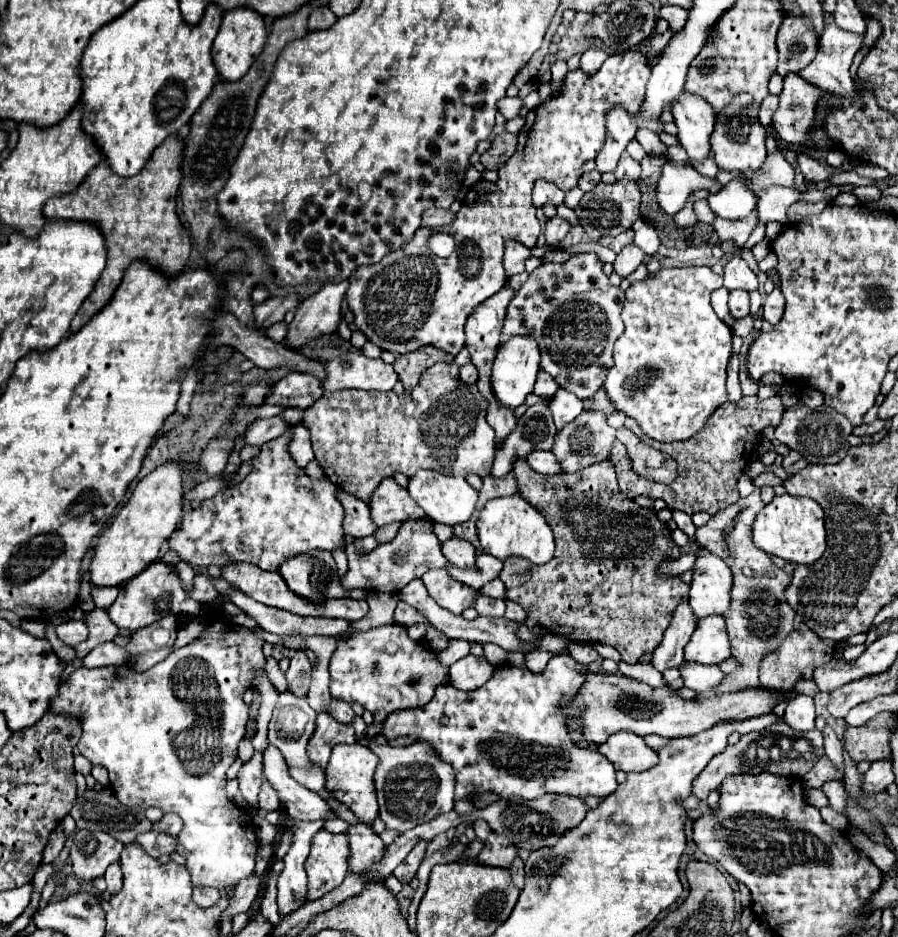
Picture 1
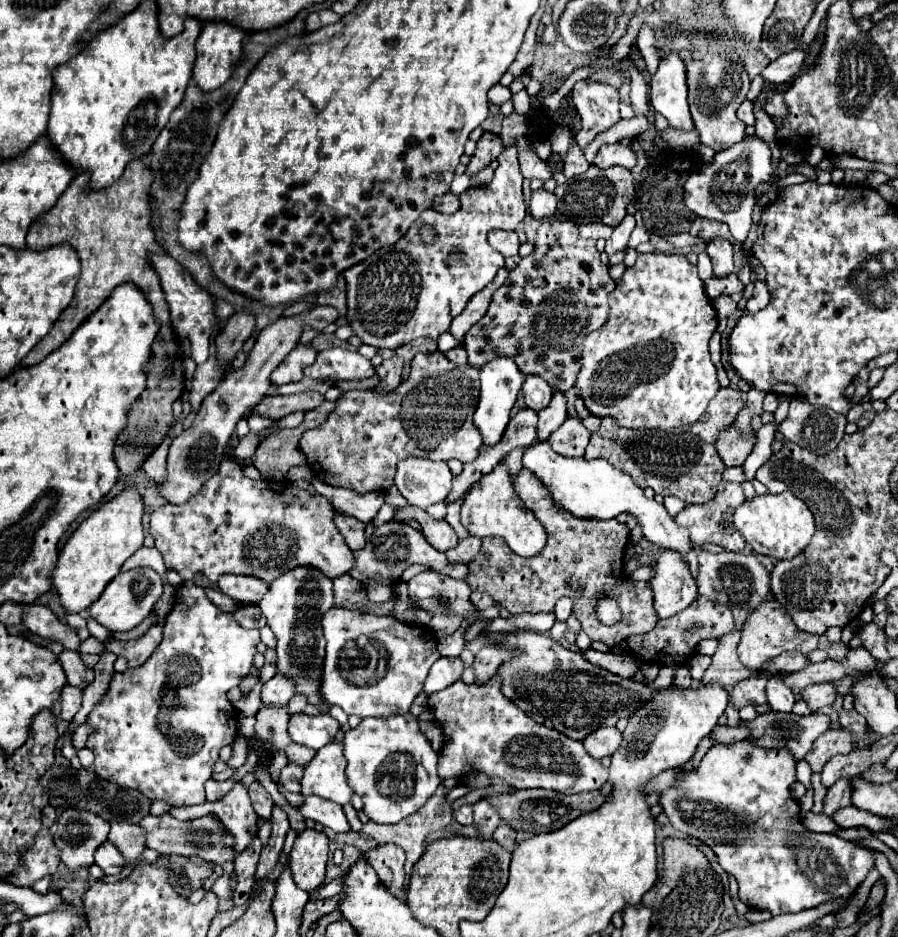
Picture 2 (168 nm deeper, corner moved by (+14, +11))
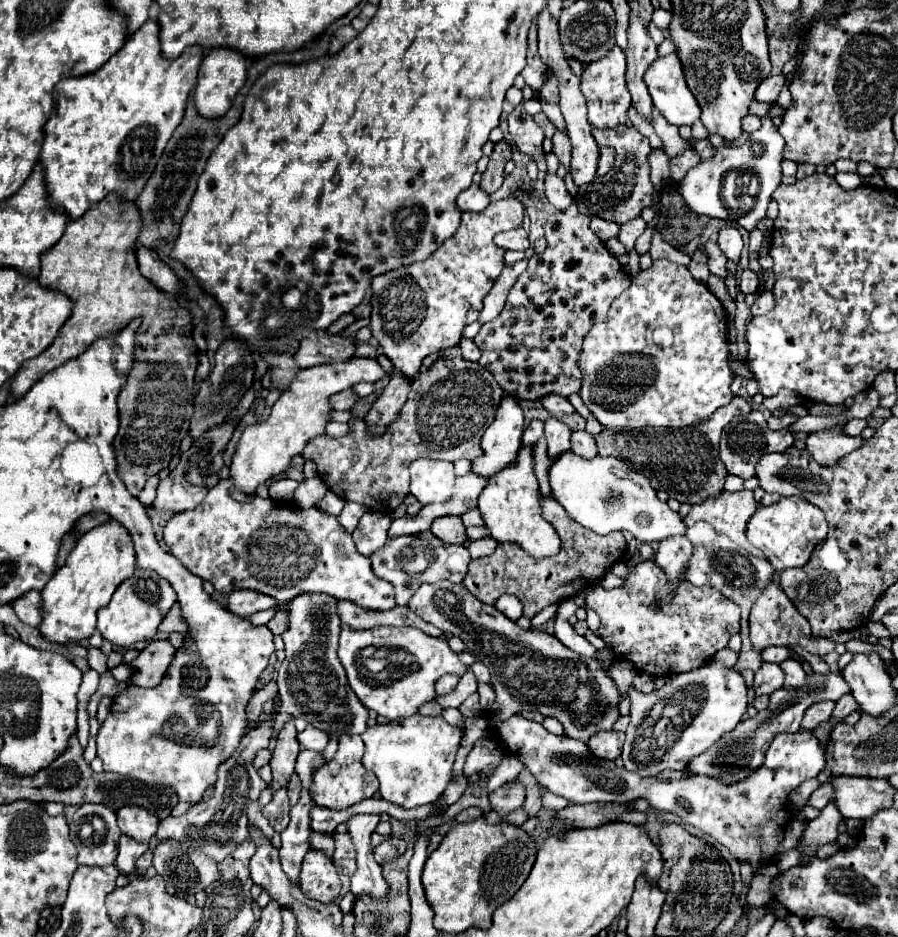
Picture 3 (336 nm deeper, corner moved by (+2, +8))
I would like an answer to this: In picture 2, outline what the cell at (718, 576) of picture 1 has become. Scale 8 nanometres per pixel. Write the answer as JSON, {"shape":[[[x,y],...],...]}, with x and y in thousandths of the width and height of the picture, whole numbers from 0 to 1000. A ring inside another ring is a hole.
{"shape":[[[599,471],[586,479],[584,498],[606,515],[615,535],[628,545],[637,547],[639,552],[675,556],[688,552],[690,547],[699,547],[710,554],[710,560],[715,562],[715,571],[719,577],[742,586],[753,586],[759,592],[771,586],[766,567],[753,560],[753,556],[744,550],[739,539],[731,537],[728,533],[722,533],[699,505],[679,496],[673,490],[664,490],[661,494],[661,492],[650,492],[650,488],[628,488],[617,483],[608,471],[606,473]]]}

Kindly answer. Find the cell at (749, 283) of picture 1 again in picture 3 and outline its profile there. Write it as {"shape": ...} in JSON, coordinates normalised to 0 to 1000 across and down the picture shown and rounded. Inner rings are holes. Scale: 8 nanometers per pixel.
{"shape":[[[817,241],[804,243],[802,252],[800,252],[800,263],[802,263],[804,271],[811,277],[822,280],[824,277],[824,269],[826,269],[826,252],[824,252],[822,243],[817,243]]]}

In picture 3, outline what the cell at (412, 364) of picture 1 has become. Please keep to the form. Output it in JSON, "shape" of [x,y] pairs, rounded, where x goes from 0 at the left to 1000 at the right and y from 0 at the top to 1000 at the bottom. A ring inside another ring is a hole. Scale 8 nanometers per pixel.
{"shape":[[[439,397],[432,412],[428,414],[428,418],[421,423],[421,427],[414,431],[412,440],[408,442],[408,448],[410,448],[410,455],[414,457],[414,461],[425,463],[428,457],[441,448],[445,435],[454,427],[454,418],[457,418],[457,406],[450,406],[450,401],[445,401],[445,397]]]}

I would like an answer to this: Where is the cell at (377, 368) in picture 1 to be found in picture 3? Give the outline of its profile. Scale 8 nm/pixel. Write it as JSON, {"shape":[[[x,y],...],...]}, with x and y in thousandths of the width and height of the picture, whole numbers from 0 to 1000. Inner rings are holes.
{"shape":[[[394,380],[388,386],[359,388],[334,395],[327,408],[321,412],[321,416],[314,418],[314,423],[303,433],[301,444],[294,450],[285,450],[272,457],[263,485],[256,495],[256,510],[261,512],[258,529],[267,536],[276,534],[276,529],[283,527],[287,517],[298,514],[301,510],[314,506],[323,497],[325,487],[336,485],[345,467],[361,463],[361,453],[365,450],[363,442],[367,440],[365,423],[385,416],[399,408],[416,410],[425,406],[428,399],[430,397],[416,382],[399,382],[399,380]]]}

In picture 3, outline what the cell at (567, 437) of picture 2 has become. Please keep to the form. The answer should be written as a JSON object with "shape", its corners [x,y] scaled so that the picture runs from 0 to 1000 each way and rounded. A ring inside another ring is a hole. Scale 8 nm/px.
{"shape":[[[653,459],[639,461],[637,463],[637,482],[644,485],[644,487],[648,487],[648,489],[661,489],[666,485],[661,465],[655,463]]]}

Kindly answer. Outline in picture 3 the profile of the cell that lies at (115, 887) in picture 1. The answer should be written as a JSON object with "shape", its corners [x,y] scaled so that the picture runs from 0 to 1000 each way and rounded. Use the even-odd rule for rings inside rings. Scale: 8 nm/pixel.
{"shape":[[[134,892],[131,899],[131,916],[129,916],[129,924],[136,933],[145,935],[149,933],[149,920],[165,907],[165,901],[154,901],[151,896],[143,894],[143,892]]]}

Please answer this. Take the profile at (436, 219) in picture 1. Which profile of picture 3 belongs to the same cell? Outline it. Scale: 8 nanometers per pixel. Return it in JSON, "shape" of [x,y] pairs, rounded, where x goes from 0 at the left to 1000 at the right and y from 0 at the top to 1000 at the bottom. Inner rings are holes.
{"shape":[[[526,196],[521,203],[517,203],[510,209],[508,218],[510,218],[510,222],[514,226],[535,226],[535,224],[539,224],[546,218],[546,209],[539,207],[532,196]]]}

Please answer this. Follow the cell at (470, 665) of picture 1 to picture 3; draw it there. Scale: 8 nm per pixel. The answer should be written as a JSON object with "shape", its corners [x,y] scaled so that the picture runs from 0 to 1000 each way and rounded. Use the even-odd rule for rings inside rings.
{"shape":[[[492,721],[488,728],[486,728],[486,741],[499,741],[508,734],[508,730],[512,728],[510,721]]]}

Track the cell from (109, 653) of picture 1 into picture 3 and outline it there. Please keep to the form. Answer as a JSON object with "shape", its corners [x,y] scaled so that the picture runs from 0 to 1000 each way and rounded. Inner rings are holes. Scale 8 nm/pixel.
{"shape":[[[169,683],[163,692],[156,694],[156,698],[145,709],[149,713],[147,730],[154,730],[158,734],[176,732],[183,724],[183,717],[187,715],[196,692],[187,683]]]}

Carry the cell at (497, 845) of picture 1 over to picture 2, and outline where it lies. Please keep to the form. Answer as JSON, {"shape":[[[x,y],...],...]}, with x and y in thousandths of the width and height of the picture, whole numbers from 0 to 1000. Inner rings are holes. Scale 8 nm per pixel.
{"shape":[[[532,855],[528,859],[528,880],[532,880],[532,889],[537,895],[548,895],[548,889],[555,878],[557,870],[543,855]]]}

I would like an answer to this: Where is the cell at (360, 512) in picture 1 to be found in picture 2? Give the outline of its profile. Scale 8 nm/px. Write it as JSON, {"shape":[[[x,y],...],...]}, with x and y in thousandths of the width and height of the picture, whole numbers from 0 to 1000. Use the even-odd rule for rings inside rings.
{"shape":[[[374,550],[372,558],[379,567],[379,571],[385,575],[390,586],[405,586],[408,582],[408,571],[405,571],[405,558],[394,554],[394,552],[385,552],[385,550]]]}

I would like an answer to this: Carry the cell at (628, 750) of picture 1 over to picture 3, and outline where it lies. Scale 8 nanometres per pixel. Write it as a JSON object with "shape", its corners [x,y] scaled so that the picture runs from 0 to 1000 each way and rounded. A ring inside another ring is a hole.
{"shape":[[[664,781],[657,790],[655,790],[655,798],[664,809],[673,809],[673,811],[686,811],[693,803],[695,796],[695,781]]]}

